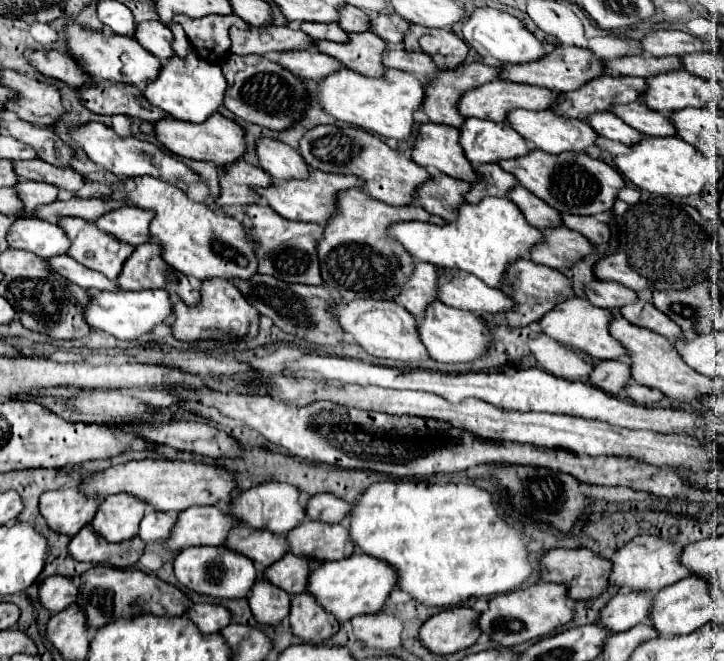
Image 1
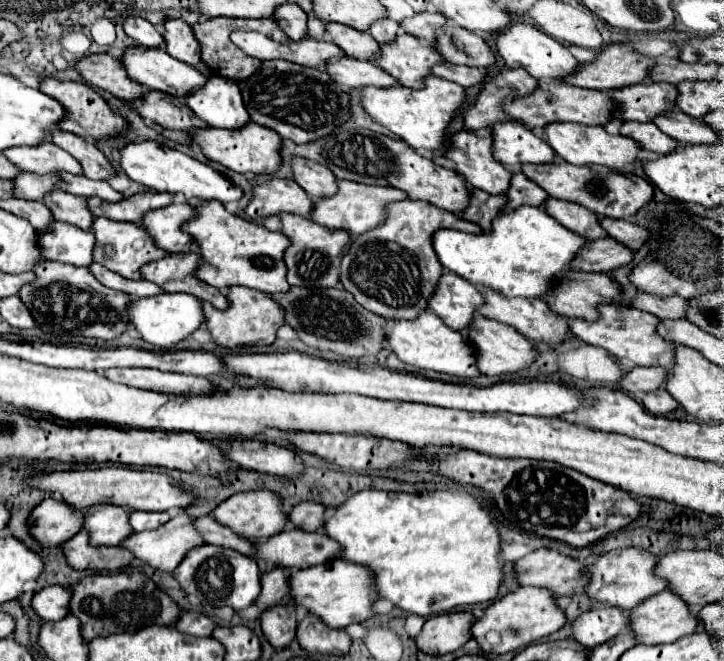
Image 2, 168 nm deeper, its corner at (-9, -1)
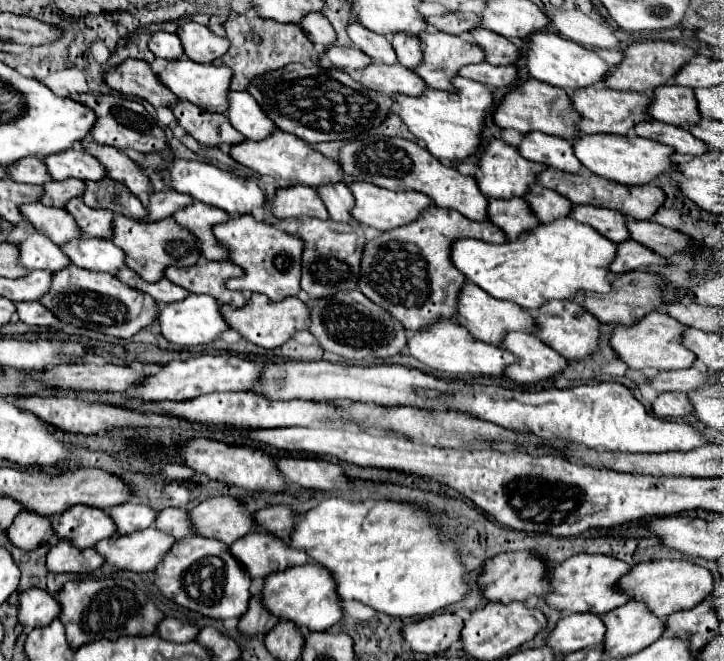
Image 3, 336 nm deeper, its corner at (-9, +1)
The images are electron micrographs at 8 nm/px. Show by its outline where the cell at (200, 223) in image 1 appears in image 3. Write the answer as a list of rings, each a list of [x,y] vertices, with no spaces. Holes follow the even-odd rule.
[[[231,215],[229,221],[213,227],[213,235],[227,251],[227,259],[243,269],[241,277],[227,279],[227,289],[263,293],[275,301],[297,295],[301,291],[299,277],[303,241],[299,237],[287,235],[285,231],[263,221],[255,221],[251,215]]]

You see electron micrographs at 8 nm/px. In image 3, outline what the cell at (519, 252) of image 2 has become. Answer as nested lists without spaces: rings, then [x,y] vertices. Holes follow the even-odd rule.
[[[561,217],[551,223],[541,223],[529,231],[523,231],[515,241],[505,241],[499,245],[485,243],[479,239],[467,239],[467,237],[457,239],[451,245],[451,261],[465,275],[467,281],[479,285],[483,291],[487,291],[495,299],[513,301],[529,311],[539,309],[549,299],[571,299],[575,291],[579,289],[607,293],[609,279],[611,279],[611,271],[607,269],[607,265],[609,261],[613,261],[613,255],[615,255],[613,241],[605,239],[593,227],[573,221],[571,217]]]

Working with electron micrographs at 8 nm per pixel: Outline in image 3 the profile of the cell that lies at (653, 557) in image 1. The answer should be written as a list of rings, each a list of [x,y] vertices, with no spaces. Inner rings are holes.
[[[575,555],[551,569],[553,589],[545,595],[545,601],[561,611],[569,613],[597,613],[605,615],[629,601],[629,595],[619,591],[619,579],[631,571],[631,565],[611,555]]]

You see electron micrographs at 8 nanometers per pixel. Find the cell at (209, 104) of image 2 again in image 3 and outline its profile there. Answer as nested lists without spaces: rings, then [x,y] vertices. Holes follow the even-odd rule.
[[[229,91],[227,93],[227,111],[225,117],[229,123],[247,139],[259,141],[275,131],[271,119],[259,109],[257,101],[247,91]]]

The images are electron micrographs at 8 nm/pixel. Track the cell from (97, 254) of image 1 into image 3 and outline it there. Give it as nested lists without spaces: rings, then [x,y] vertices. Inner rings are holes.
[[[115,213],[111,241],[123,249],[125,265],[149,283],[159,281],[163,277],[165,267],[169,267],[169,265],[189,267],[189,265],[199,263],[199,259],[201,259],[199,247],[195,247],[195,237],[191,237],[191,233],[185,233],[185,229],[179,229],[179,225],[175,225],[175,221],[171,217],[153,221],[153,223],[145,223],[145,221],[137,221],[137,219],[125,217],[121,213]]]

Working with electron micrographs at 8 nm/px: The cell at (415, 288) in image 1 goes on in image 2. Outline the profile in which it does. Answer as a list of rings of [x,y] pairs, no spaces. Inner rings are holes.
[[[445,271],[445,275],[439,279],[435,295],[429,299],[429,309],[451,329],[463,331],[473,325],[477,309],[483,303],[485,299],[473,283],[459,279],[459,275],[451,271]]]

